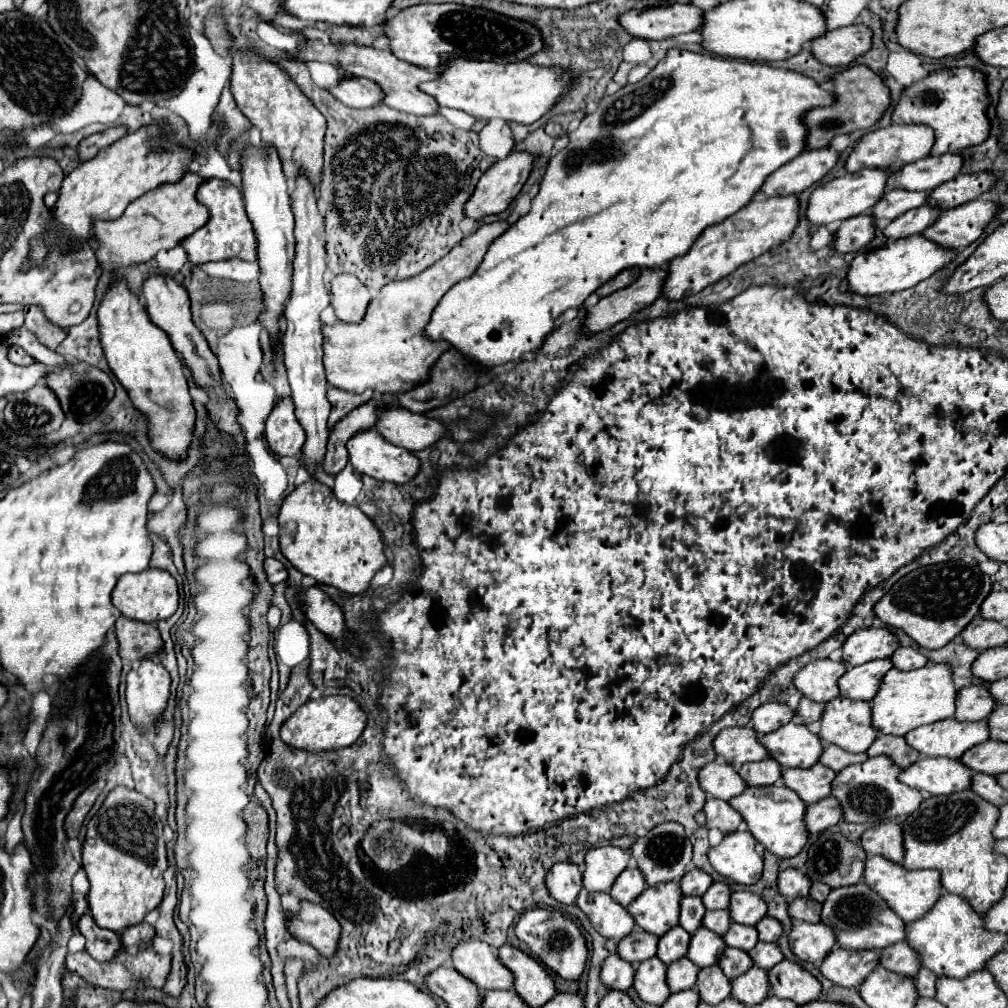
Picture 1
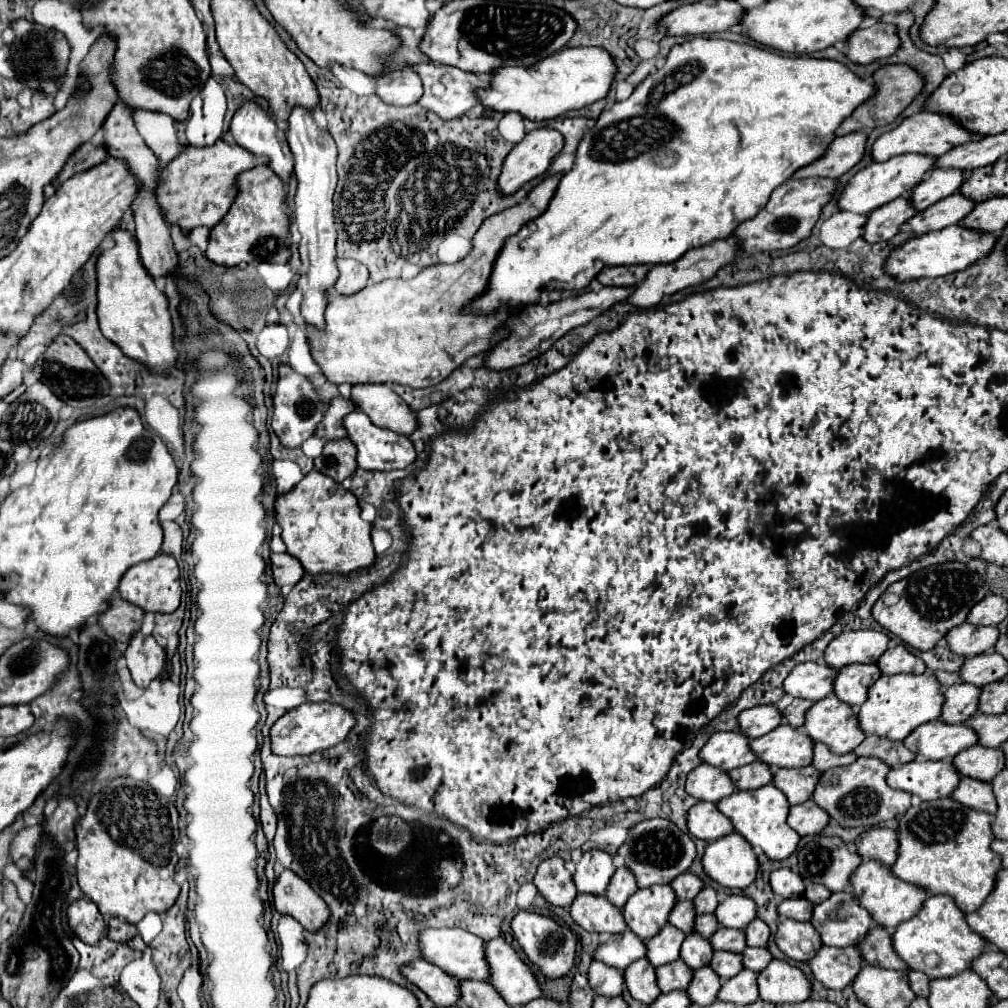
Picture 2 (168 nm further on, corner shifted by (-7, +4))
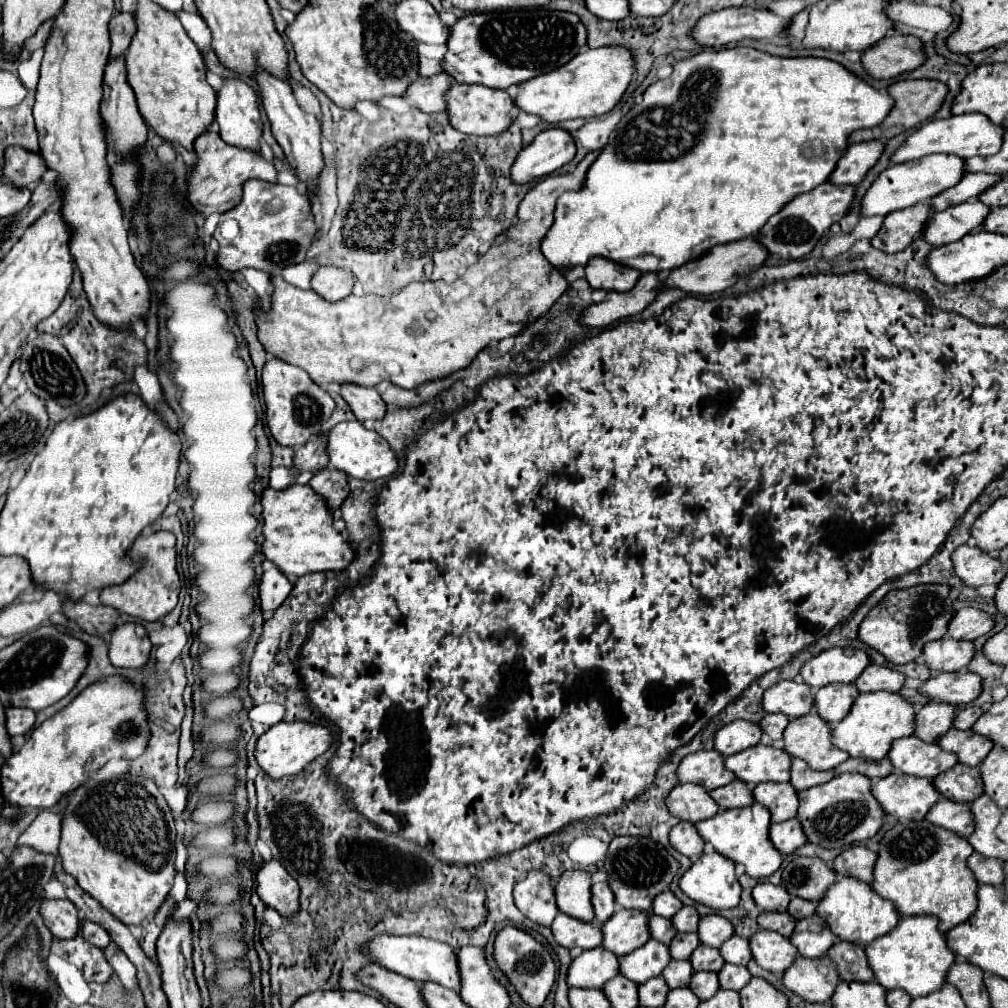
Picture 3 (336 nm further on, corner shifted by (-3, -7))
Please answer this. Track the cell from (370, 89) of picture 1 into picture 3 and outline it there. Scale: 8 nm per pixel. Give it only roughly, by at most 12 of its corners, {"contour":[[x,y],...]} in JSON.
{"contour":[[419,78],[405,94],[423,112],[443,112],[455,78]]}

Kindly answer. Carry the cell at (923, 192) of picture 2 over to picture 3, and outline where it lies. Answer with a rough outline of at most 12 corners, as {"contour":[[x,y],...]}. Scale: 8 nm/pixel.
{"contour":[[967,172],[957,186],[933,198],[933,210],[977,198],[1001,180]]}

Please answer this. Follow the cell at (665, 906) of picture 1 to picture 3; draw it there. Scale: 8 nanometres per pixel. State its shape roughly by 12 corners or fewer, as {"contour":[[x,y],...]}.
{"contour":[[617,910],[601,926],[601,948],[625,956],[649,940],[639,910]]}

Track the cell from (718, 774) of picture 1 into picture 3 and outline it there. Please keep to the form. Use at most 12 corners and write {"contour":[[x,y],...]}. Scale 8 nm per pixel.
{"contour":[[679,784],[665,798],[671,816],[701,822],[719,804],[699,784]]}

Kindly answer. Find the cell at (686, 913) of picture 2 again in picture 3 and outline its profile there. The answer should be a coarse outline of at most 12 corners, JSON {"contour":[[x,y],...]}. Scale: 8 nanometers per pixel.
{"contour":[[649,916],[649,936],[669,944],[677,934],[671,920]]}

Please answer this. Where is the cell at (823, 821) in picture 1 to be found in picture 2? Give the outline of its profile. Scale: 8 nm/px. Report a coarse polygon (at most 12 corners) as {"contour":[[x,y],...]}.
{"contour":[[813,799],[791,807],[787,823],[819,835],[831,819]]}

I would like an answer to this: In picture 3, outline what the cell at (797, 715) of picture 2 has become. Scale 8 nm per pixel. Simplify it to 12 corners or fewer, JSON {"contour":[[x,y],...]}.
{"contour":[[765,714],[759,722],[763,734],[781,742],[789,718]]}

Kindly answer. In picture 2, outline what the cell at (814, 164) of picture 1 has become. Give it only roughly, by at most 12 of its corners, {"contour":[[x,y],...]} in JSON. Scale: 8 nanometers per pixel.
{"contour":[[865,133],[837,137],[791,179],[847,173],[865,153]]}

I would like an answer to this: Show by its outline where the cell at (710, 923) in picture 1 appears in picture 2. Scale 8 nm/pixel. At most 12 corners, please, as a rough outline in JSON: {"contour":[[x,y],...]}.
{"contour":[[713,913],[695,917],[695,931],[711,937],[719,929]]}

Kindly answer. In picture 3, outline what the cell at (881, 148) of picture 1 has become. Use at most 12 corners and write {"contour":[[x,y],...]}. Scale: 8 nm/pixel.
{"contour":[[985,114],[919,126],[893,164],[927,154],[997,154],[1005,128]]}

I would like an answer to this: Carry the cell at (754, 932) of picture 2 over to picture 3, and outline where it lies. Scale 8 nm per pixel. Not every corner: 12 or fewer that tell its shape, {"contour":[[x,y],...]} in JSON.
{"contour":[[727,938],[719,948],[729,964],[747,966],[751,950],[745,938]]}

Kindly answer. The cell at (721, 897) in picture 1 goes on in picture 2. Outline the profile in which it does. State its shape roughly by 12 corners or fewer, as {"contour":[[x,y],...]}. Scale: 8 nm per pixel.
{"contour":[[711,887],[693,899],[697,913],[713,913],[719,905]]}

